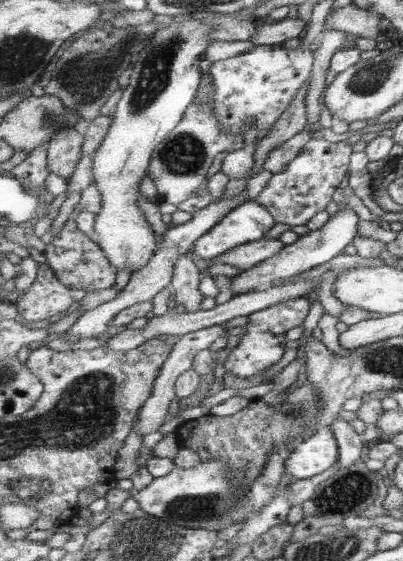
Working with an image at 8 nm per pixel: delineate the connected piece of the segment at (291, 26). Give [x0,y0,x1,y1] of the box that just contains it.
[251,16,308,45]

